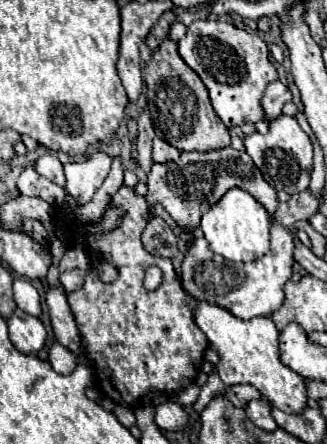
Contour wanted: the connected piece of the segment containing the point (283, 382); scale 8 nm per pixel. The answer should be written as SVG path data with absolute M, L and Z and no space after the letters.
M200 302L196 306L196 324L206 334L210 348L220 354L218 374L226 386L232 384L252 384L260 390L260 394L276 408L286 414L300 414L308 404L306 396L306 380L290 370L280 360L278 348L278 330L268 316L254 318L254 324L232 316L228 310L220 306L212 306Z

